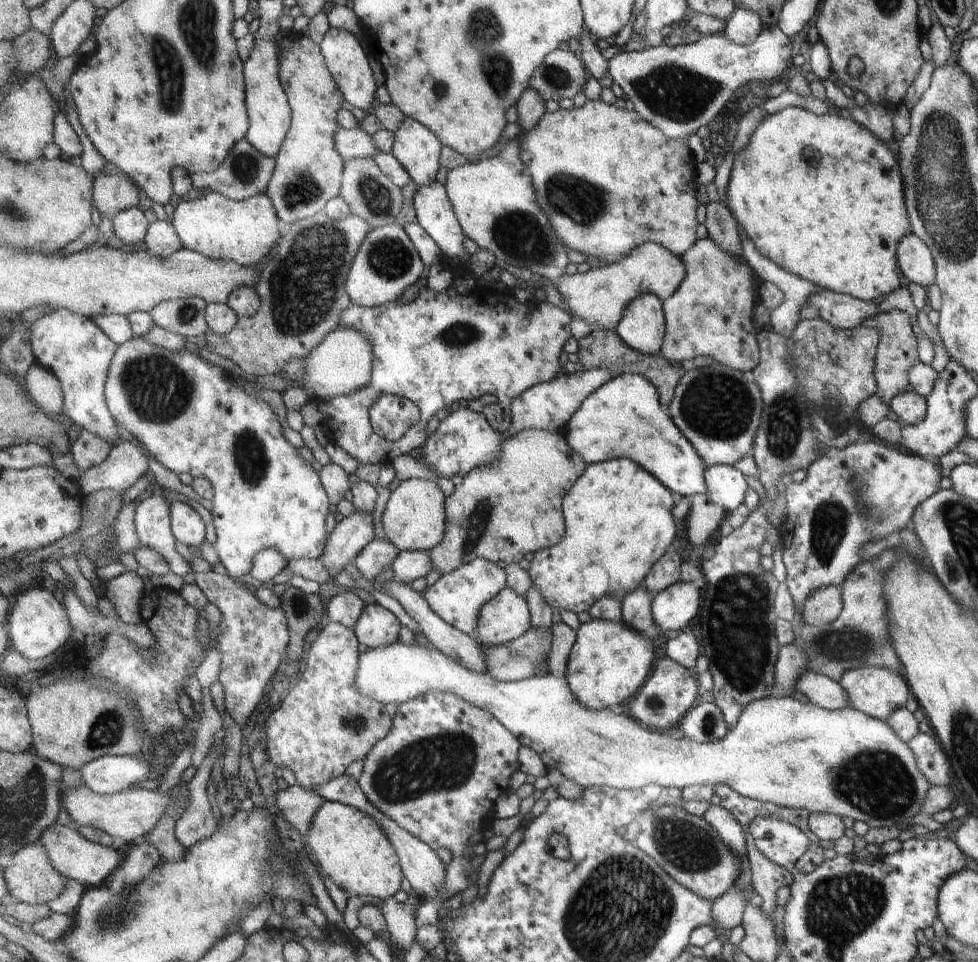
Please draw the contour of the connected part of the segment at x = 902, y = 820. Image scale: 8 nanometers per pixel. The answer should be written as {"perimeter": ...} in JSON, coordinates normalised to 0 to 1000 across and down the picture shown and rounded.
{"perimeter":[[[405,667],[401,672],[393,672],[390,674],[379,675],[377,678],[369,680],[368,694],[364,699],[364,713],[368,715],[368,719],[372,723],[378,723],[391,732],[413,732],[419,730],[419,728],[425,728],[429,723],[438,723],[438,719],[460,719],[460,721],[466,721],[483,732],[487,732],[488,735],[499,738],[503,740],[505,744],[509,746],[519,757],[522,761],[526,761],[528,765],[533,766],[534,771],[538,775],[546,778],[550,784],[554,785],[556,792],[560,794],[562,799],[573,799],[578,808],[587,810],[590,815],[593,815],[597,820],[606,819],[607,817],[620,817],[623,816],[626,819],[632,819],[633,821],[649,821],[652,819],[658,819],[658,817],[664,817],[665,815],[675,815],[679,818],[691,818],[697,821],[709,816],[741,816],[748,819],[753,824],[757,824],[758,827],[766,828],[781,835],[790,835],[794,838],[803,838],[806,840],[823,841],[830,845],[848,845],[857,848],[858,850],[868,849],[874,854],[880,853],[885,854],[891,861],[913,861],[927,859],[930,852],[942,845],[943,836],[945,836],[945,830],[949,821],[951,821],[952,816],[945,805],[939,800],[937,796],[937,790],[935,789],[935,784],[933,780],[928,778],[928,771],[922,771],[914,759],[906,753],[905,749],[897,748],[892,746],[892,744],[885,744],[877,738],[872,738],[867,736],[858,737],[855,739],[844,738],[834,734],[829,729],[826,732],[820,732],[816,728],[812,728],[809,722],[804,722],[803,725],[784,725],[783,727],[773,728],[767,731],[761,737],[761,742],[755,748],[755,753],[749,759],[744,761],[744,765],[737,769],[730,769],[729,771],[714,772],[710,771],[708,767],[693,767],[693,769],[683,763],[666,760],[663,757],[658,757],[652,748],[650,748],[645,743],[632,742],[624,736],[618,738],[607,738],[607,736],[601,736],[595,732],[595,728],[589,726],[589,719],[583,715],[583,707],[579,703],[569,702],[569,701],[558,701],[558,703],[546,703],[545,705],[540,705],[540,707],[532,708],[520,708],[520,709],[509,709],[507,705],[503,705],[503,701],[500,699],[485,699],[481,694],[476,694],[474,690],[466,688],[464,684],[460,684],[456,678],[452,678],[448,674],[444,673],[444,676],[440,674],[435,674],[428,668],[424,667],[423,670],[415,670],[411,667]]]}

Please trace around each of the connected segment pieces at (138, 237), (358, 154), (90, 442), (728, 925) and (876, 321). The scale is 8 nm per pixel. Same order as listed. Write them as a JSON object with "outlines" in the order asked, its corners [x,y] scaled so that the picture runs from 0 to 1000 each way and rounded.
{"outlines":[[[[142,215],[133,216],[128,220],[123,220],[117,227],[118,244],[129,255],[139,256],[143,252],[149,252],[152,244],[153,231],[147,222],[147,218]]],[[[372,133],[346,135],[344,150],[346,156],[354,166],[366,164],[383,164],[384,160],[391,159],[391,154],[384,148],[385,141],[380,141]]],[[[85,447],[81,456],[75,463],[76,480],[83,496],[94,486],[106,482],[115,470],[115,464],[108,457],[104,457],[104,453],[94,451],[92,447]]],[[[752,922],[731,935],[728,942],[728,952],[732,958],[730,966],[751,966],[759,962],[761,944],[763,944],[763,927],[753,925]]],[[[922,322],[900,324],[900,326],[892,328],[892,331],[888,331],[884,339],[900,345],[896,366],[896,387],[894,387],[898,401],[895,410],[898,410],[898,414],[902,418],[909,420],[912,414],[923,410],[930,402],[928,385],[930,385],[930,380],[935,380],[937,376],[940,376],[937,350],[928,326],[922,324]]]]}

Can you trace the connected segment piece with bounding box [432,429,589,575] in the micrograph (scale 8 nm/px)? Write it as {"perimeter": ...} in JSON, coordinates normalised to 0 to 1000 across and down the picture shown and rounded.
{"perimeter":[[[539,446],[519,455],[513,464],[513,476],[509,482],[505,480],[501,484],[485,486],[459,516],[456,560],[442,573],[444,591],[456,598],[491,580],[501,582],[505,586],[508,586],[509,582],[529,585],[535,576],[548,576],[552,572],[574,565],[582,552],[578,536],[579,516],[582,516],[591,499],[598,494],[601,484],[601,480],[583,464],[578,448]]]}

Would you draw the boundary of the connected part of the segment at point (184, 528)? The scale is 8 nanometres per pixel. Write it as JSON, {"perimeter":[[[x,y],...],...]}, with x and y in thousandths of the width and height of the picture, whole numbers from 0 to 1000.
{"perimeter":[[[177,522],[174,532],[176,533],[178,556],[183,563],[196,569],[202,569],[212,563],[211,543],[194,524]]]}

